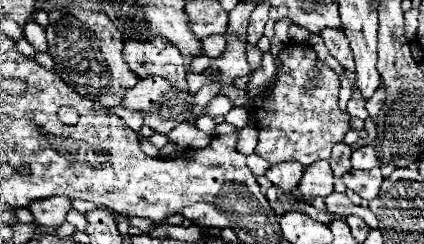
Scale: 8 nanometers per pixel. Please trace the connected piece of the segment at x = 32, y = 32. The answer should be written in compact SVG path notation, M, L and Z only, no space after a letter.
M34 19L26 23L24 33L26 33L26 41L28 41L38 53L46 53L46 51L48 51L48 43L46 43L44 29L42 29Z

